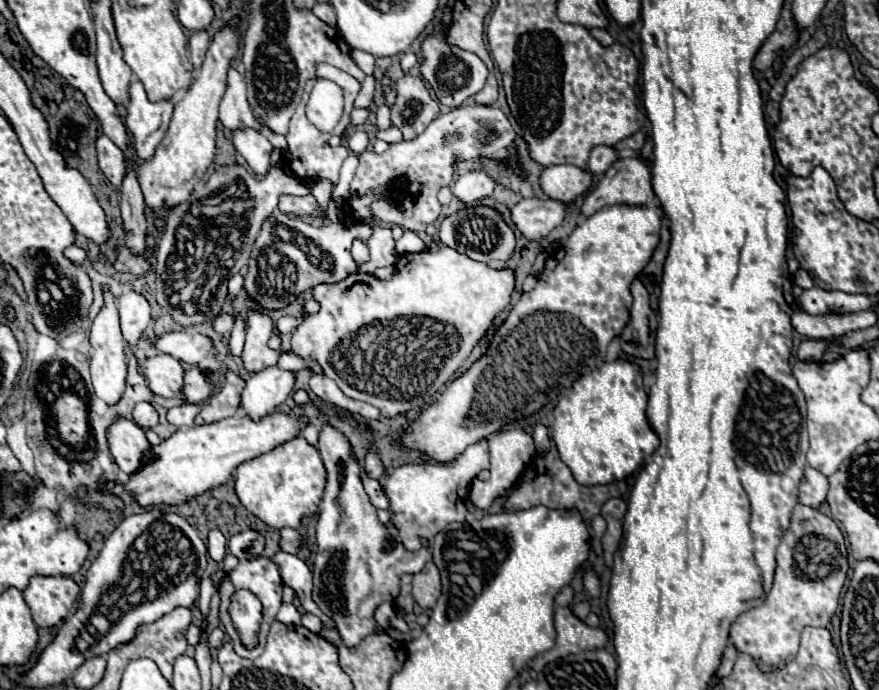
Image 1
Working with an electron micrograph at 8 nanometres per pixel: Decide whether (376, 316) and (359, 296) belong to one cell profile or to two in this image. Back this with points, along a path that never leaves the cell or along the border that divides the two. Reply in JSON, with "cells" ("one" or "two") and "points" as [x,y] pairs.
{"cells":"one","points":[[368,306]]}

